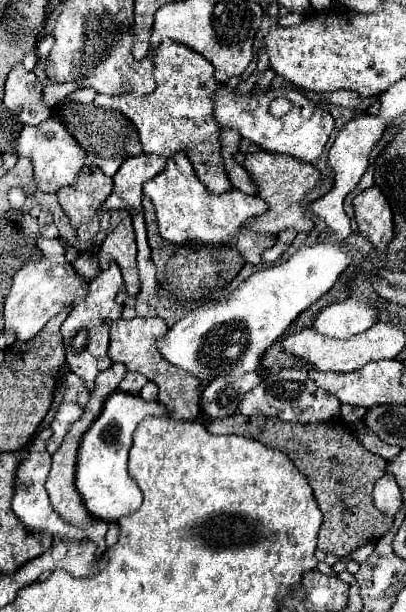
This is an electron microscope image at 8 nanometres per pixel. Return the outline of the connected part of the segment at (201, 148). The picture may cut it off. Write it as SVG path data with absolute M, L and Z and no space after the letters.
M165 38L153 50L155 62L155 80L157 88L151 94L137 96L125 92L119 96L97 94L95 104L101 108L115 108L123 112L137 128L139 140L147 154L173 156L175 152L185 152L193 164L197 178L213 194L223 194L231 190L231 182L223 168L221 144L219 144L219 126L213 122L213 90L217 80L213 78L213 64L205 60L199 52L189 46Z

